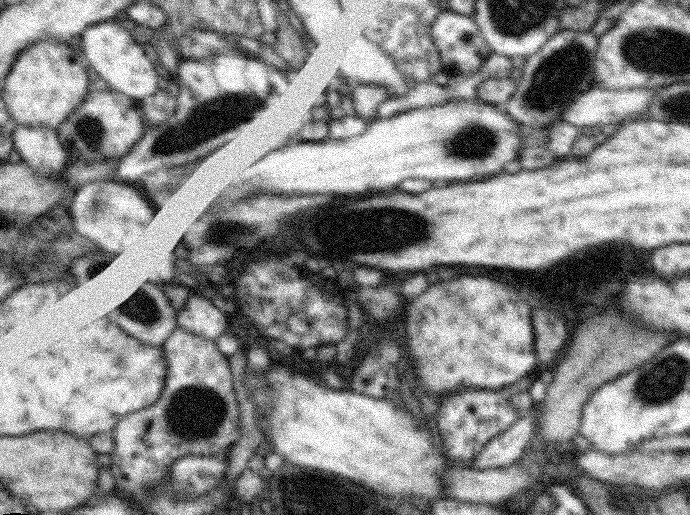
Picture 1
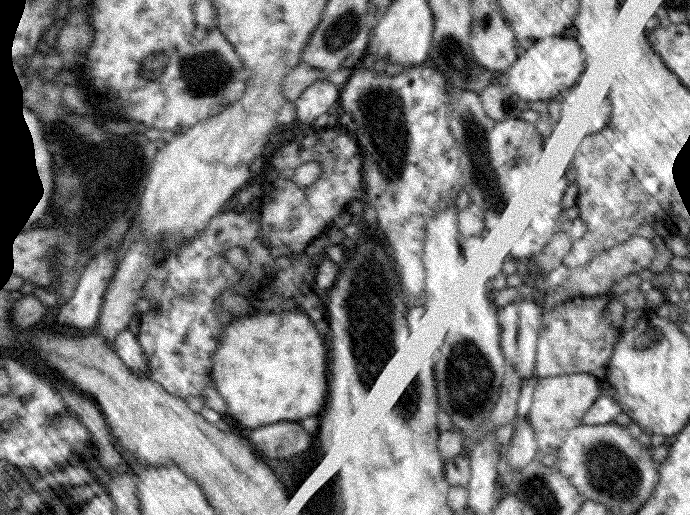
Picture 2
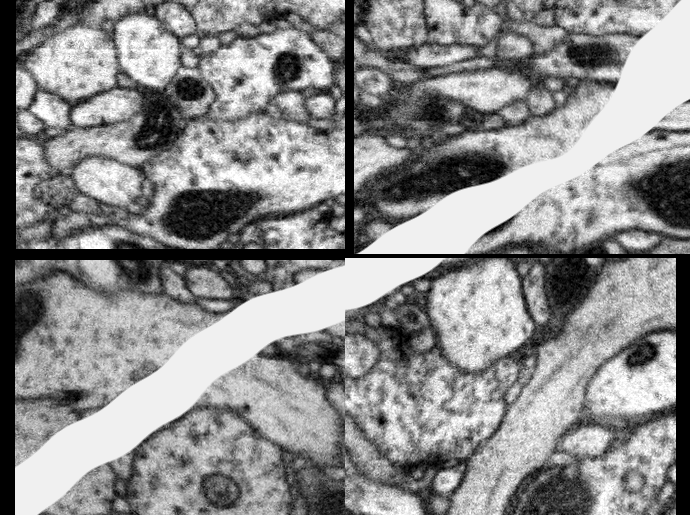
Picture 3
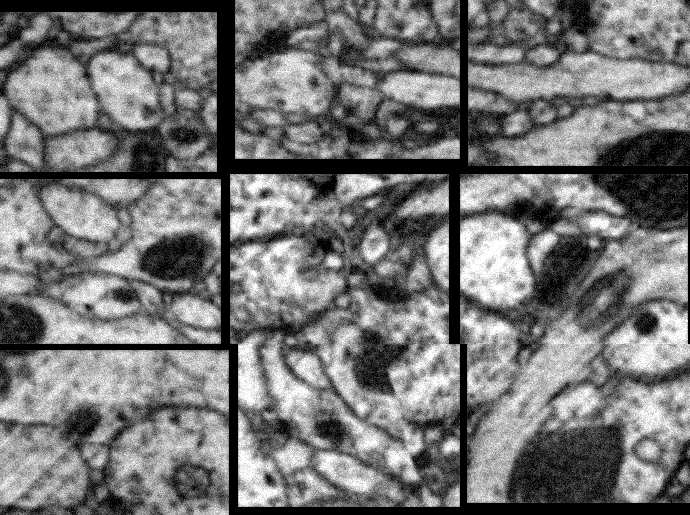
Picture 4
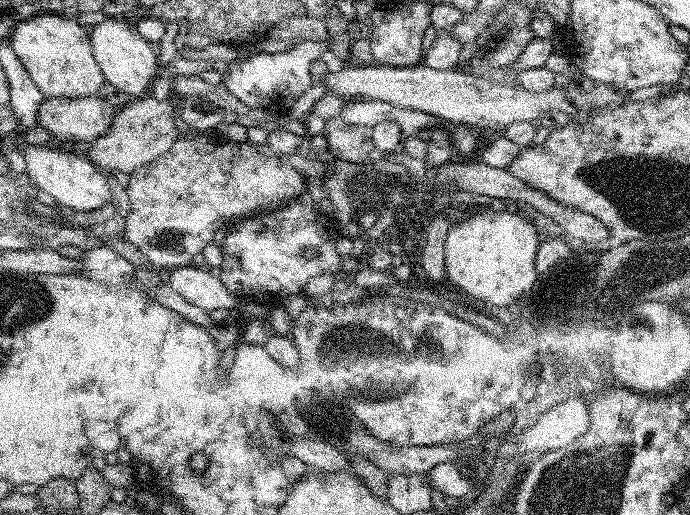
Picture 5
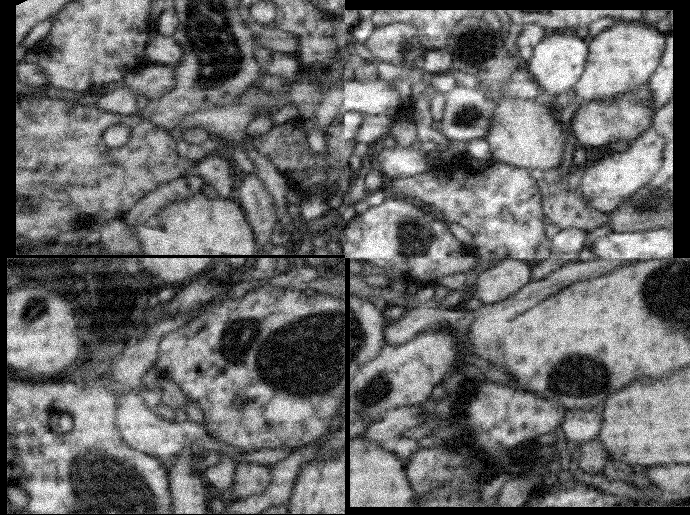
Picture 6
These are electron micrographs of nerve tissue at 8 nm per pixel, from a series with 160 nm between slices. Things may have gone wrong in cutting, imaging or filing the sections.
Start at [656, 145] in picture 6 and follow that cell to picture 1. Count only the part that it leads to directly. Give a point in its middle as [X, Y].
[120, 219]

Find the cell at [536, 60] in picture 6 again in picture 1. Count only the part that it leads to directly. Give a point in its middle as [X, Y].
[113, 51]

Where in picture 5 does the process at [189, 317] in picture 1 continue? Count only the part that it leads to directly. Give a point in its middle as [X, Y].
[198, 287]

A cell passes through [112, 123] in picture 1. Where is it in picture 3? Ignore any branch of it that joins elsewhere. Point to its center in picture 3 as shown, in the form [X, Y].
[117, 105]

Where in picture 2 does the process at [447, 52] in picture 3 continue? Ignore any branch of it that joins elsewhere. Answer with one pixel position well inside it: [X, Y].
[528, 315]

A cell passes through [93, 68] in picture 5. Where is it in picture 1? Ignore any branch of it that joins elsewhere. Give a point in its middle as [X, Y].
[51, 79]

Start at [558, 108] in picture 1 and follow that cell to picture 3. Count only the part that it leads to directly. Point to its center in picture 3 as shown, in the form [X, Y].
[525, 3]

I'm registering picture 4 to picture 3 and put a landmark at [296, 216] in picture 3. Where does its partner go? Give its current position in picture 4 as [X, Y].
[278, 250]

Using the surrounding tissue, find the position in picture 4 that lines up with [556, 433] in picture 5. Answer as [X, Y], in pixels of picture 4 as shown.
[553, 407]

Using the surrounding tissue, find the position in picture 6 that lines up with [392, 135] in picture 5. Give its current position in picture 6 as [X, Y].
[320, 136]

